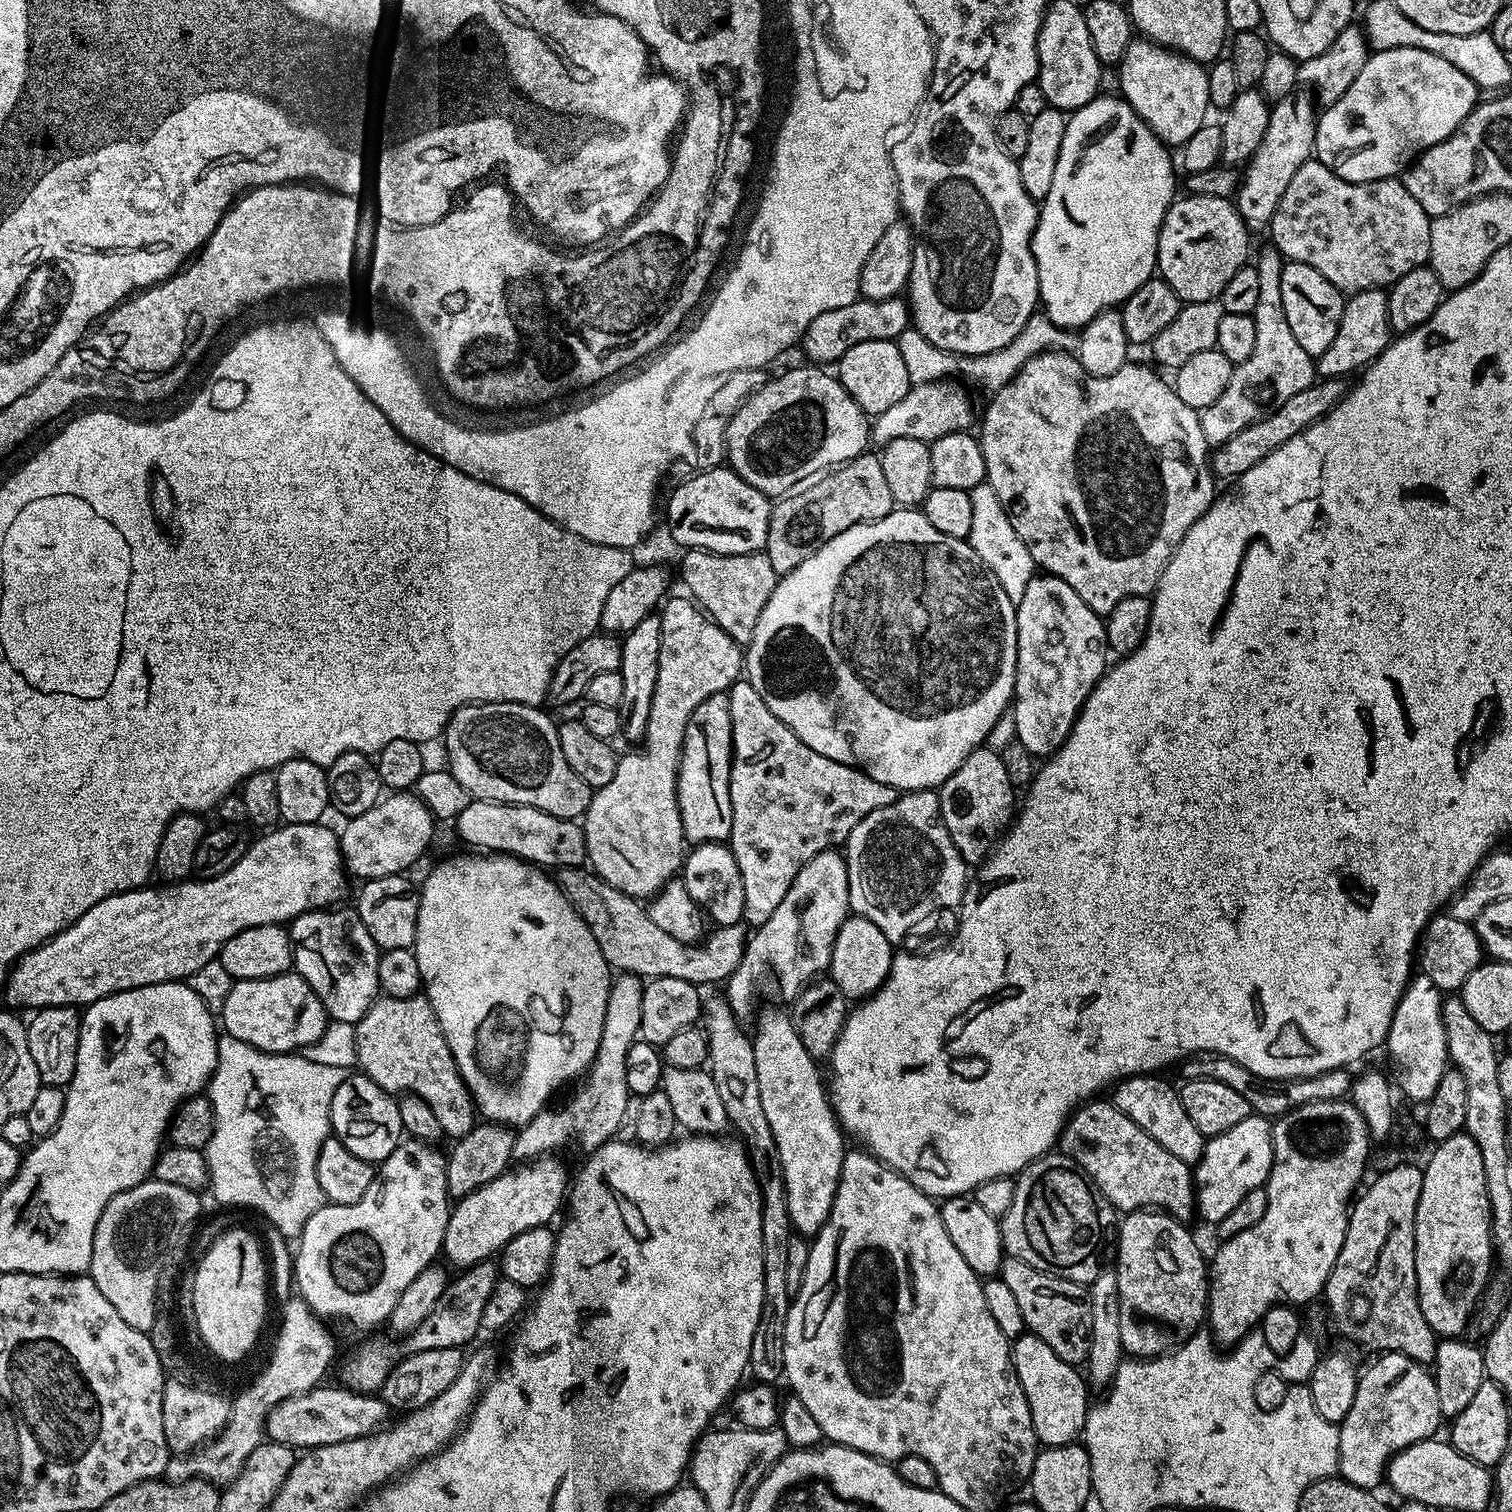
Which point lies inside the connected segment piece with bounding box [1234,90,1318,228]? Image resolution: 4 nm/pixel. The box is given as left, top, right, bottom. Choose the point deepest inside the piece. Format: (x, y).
(1290, 141)

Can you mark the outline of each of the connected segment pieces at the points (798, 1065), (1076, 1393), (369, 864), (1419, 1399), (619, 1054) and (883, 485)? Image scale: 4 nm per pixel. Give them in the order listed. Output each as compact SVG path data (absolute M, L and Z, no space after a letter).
M762 1008L760 1017L759 1012L755 1017L756 1032L751 1033L758 1095L762 1097L766 1122L770 1122L770 1134L774 1134L790 1222L801 1237L812 1238L830 1218L842 1174L846 1136L832 1109L825 1077L820 1077L817 1061L802 1046L791 1015L785 1009L783 1012L780 1008Z
M1025 1334L1011 1341L1012 1368L1016 1371L1018 1382L1026 1394L1030 1406L1030 1418L1034 1422L1037 1441L1053 1448L1073 1443L1083 1433L1084 1420L1088 1417L1090 1399L1089 1385L1073 1365L1062 1362L1042 1338Z
M396 790L366 810L366 814L353 816L345 824L348 825L338 832L340 855L344 857L345 869L363 882L407 873L411 864L418 863L432 840L434 817L411 791Z
M1385 1351L1375 1358L1368 1369L1359 1373L1353 1405L1338 1424L1339 1475L1346 1482L1369 1490L1379 1489L1393 1456L1403 1448L1433 1439L1442 1425L1435 1375L1425 1365L1398 1351Z
M620 974L613 979L612 989L606 1002L606 1018L602 1022L602 1038L594 1054L592 1064L583 1077L580 1089L572 1096L569 1104L561 1108L545 1107L543 1112L516 1132L513 1157L517 1161L535 1160L545 1154L555 1153L555 1148L563 1146L567 1140L577 1140L585 1153L594 1151L607 1140L613 1139L616 1132L630 1116L630 1093L626 1086L626 1054L640 1035L642 1018L642 994L645 981L637 975Z
M876 454L856 456L845 464L825 471L819 479L800 491L781 497L773 505L770 514L766 551L770 566L774 566L777 574L798 567L806 557L830 542L830 538L838 538L842 530L850 530L850 526L855 524L870 524L878 518L886 518L886 514L894 510L890 486L882 474L882 462Z

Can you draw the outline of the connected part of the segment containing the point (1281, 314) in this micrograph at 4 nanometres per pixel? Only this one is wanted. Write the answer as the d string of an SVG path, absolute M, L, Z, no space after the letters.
M1267 246L1260 253L1255 253L1254 264L1256 260L1256 285L1254 291L1256 293L1256 305L1252 307L1251 315L1254 318L1254 354L1250 354L1250 358L1246 362L1235 365L1230 374L1230 383L1226 385L1226 390L1222 390L1222 394L1210 406L1199 409L1200 421L1202 422L1202 430L1206 434L1209 445L1215 446L1226 442L1234 434L1238 434L1242 430L1246 430L1246 426L1250 426L1254 422L1258 422L1263 416L1269 416L1275 408L1280 408L1286 402L1290 402L1290 398L1294 398L1300 391L1306 390L1306 386L1310 386L1317 379L1318 373L1314 363L1314 357L1306 354L1306 350L1302 350L1302 345L1299 344L1298 338L1294 338L1294 330L1290 330L1290 322L1286 322L1286 310L1282 310L1282 270L1285 266L1285 259L1281 256L1280 251L1274 246Z

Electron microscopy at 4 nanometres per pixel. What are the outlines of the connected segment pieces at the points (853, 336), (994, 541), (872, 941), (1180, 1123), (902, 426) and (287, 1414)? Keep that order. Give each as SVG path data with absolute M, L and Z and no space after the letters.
M859 298L848 306L838 306L838 310L826 310L826 314L818 314L814 322L802 337L804 352L809 361L820 366L835 365L850 350L850 346L858 346L858 342L874 342L875 340L896 340L903 331L910 327L910 309L903 299L865 300Z
M986 482L974 486L970 492L970 503L974 509L974 526L970 528L968 544L982 558L982 562L998 578L1002 590L1006 590L1006 598L1014 605L1022 602L1022 594L1026 594L1026 586L1030 586L1032 577L1037 575L1036 563L1030 558L1030 550L1018 538L1014 526L1010 526L1010 518L1006 518L1006 510L1002 510L1002 502L998 502L998 494L994 494L994 486Z
M855 914L849 915L834 938L834 950L830 954L828 972L838 990L852 1002L859 1002L872 995L888 976L894 955L894 944L866 918Z
M1145 1074L1142 1076L1126 1076L1111 1089L1110 1102L1130 1122L1135 1122L1137 1126L1142 1126L1162 1150L1170 1150L1174 1158L1182 1158L1189 1166L1195 1166L1202 1158L1206 1137L1198 1126L1194 1126L1194 1121L1186 1115L1186 1106L1182 1106L1182 1098L1175 1087L1171 1088L1160 1074Z
M943 378L927 384L912 384L902 402L882 410L882 414L871 421L871 443L883 446L894 442L894 438L918 438L931 442L946 434L969 431L973 427L972 400L967 390L954 381L952 378Z
M317 1386L309 1392L286 1398L273 1408L264 1424L267 1439L293 1450L307 1450L330 1446L334 1442L346 1442L350 1438L369 1436L389 1419L387 1416L390 1415L390 1409L379 1395L352 1392L343 1386L324 1387Z

